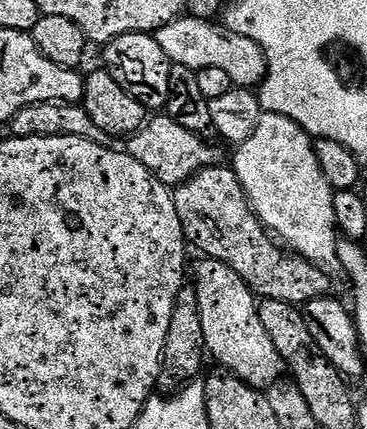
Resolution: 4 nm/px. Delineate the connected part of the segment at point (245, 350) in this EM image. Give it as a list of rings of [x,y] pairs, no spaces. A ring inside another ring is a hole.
[[[203,259],[200,262],[195,269],[193,288],[197,295],[197,307],[201,311],[201,331],[205,334],[210,360],[212,357],[219,364],[216,366],[222,367],[231,376],[241,379],[249,387],[264,391],[270,389],[284,376],[285,366],[277,347],[273,347],[273,339],[269,339],[269,331],[265,331],[265,326],[259,318],[259,301],[245,283],[245,279],[241,279],[241,275],[233,271],[233,267],[210,259]]]

